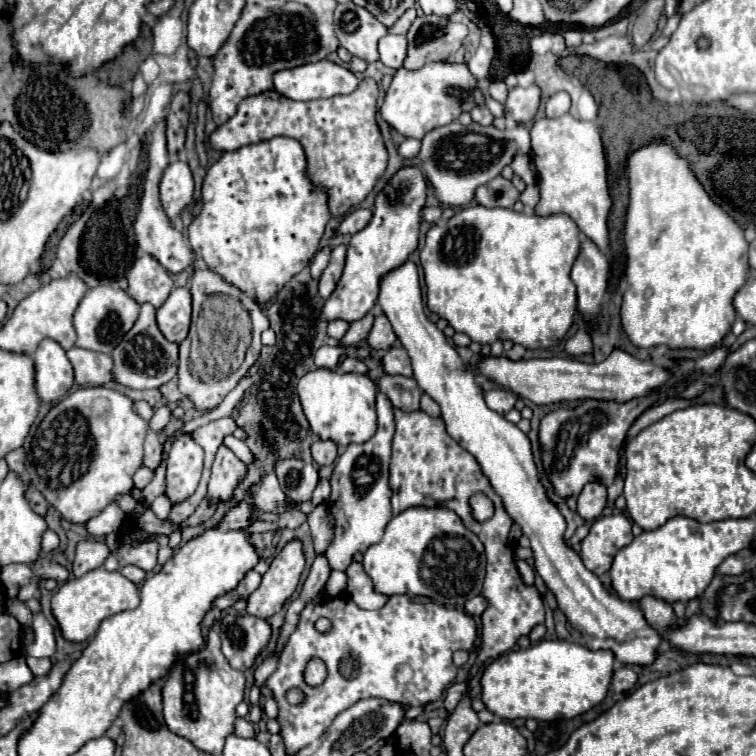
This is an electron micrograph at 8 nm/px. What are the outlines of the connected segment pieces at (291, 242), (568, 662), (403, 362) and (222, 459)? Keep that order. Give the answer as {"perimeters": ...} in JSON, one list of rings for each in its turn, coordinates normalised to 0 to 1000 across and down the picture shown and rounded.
{"perimeters":[[[[368,180],[368,183],[360,183],[360,185],[349,185],[349,188],[341,188],[341,190],[331,190],[331,193],[320,193],[317,198],[310,198],[310,201],[299,201],[294,204],[294,209],[278,220],[272,235],[270,235],[270,246],[267,246],[267,278],[265,283],[259,286],[259,291],[249,299],[249,320],[251,325],[257,328],[257,333],[262,333],[272,352],[280,354],[283,360],[288,360],[296,370],[302,370],[304,376],[315,378],[320,386],[331,389],[339,399],[354,399],[360,397],[360,392],[394,360],[399,360],[410,344],[415,341],[415,336],[421,333],[421,325],[423,325],[423,315],[429,310],[429,302],[437,291],[437,280],[434,280],[434,272],[431,272],[431,259],[418,251],[413,243],[407,243],[407,235],[402,233],[402,201],[397,196],[397,190],[386,183],[376,183],[376,180]]],[[[717,847],[696,860],[659,868],[635,897],[635,926],[643,939],[664,952],[759,950],[794,931],[804,915],[812,868],[804,860],[780,860],[749,847]]],[[[516,460],[505,476],[505,484],[511,495],[532,495],[532,497],[545,497],[545,484],[542,474],[534,460]]],[[[291,590],[286,598],[286,622],[275,640],[275,653],[288,661],[304,661],[307,648],[315,638],[315,630],[323,624],[323,611],[317,611],[299,590]]]]}

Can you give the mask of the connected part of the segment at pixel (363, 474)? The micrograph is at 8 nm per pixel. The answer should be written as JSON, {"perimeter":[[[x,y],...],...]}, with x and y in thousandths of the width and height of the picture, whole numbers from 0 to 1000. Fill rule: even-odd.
{"perimeter":[[[504,519],[497,522],[500,545],[500,571],[481,587],[463,587],[442,614],[442,627],[437,632],[439,653],[434,672],[442,683],[442,714],[431,728],[431,738],[439,754],[458,754],[466,743],[468,730],[484,730],[492,720],[500,720],[508,709],[513,690],[519,688],[513,643],[513,614],[516,614],[516,587],[521,577],[521,537],[516,526]]]}

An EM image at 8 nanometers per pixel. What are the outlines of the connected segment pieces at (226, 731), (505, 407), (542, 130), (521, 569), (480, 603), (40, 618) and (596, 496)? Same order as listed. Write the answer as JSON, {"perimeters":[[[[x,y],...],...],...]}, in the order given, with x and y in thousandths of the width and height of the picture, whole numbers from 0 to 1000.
{"perimeters":[[[[278,833],[272,841],[272,852],[267,860],[262,860],[254,870],[259,870],[259,884],[257,884],[257,931],[259,942],[249,939],[249,931],[243,929],[243,881],[246,870],[235,873],[230,884],[225,886],[225,894],[214,910],[217,921],[217,952],[228,968],[235,974],[251,979],[262,992],[275,995],[275,997],[294,997],[296,979],[310,971],[310,955],[312,955],[312,934],[323,923],[323,910],[325,910],[325,894],[317,886],[310,886],[302,873],[296,870],[291,860],[291,841]]],[[[653,513],[653,516],[643,519],[643,534],[648,542],[653,542],[659,548],[669,548],[680,540],[683,521],[677,521],[675,516],[667,516],[667,513]]],[[[746,151],[741,156],[712,156],[701,172],[704,180],[704,198],[701,209],[709,217],[712,225],[712,249],[714,249],[714,265],[706,275],[712,286],[728,286],[728,283],[751,283],[772,307],[775,315],[780,315],[796,336],[806,331],[804,302],[802,288],[810,272],[810,262],[804,254],[804,235],[802,235],[802,206],[799,193],[794,183],[794,169],[783,161],[762,159],[754,151]]],[[[683,741],[683,749],[690,767],[697,772],[704,775],[708,766],[706,751],[694,742],[694,741]]],[[[627,788],[627,791],[622,791],[622,794],[616,796],[616,810],[619,810],[622,815],[635,815],[635,812],[643,807],[643,802],[646,802],[646,796],[643,796],[640,788]]],[[[45,812],[45,849],[34,857],[34,868],[69,868],[74,862],[71,831],[58,812]]],[[[783,638],[783,640],[775,640],[770,653],[765,656],[765,680],[772,685],[772,688],[788,688],[796,683],[796,675],[802,672],[802,643],[791,640],[791,638]]]]}

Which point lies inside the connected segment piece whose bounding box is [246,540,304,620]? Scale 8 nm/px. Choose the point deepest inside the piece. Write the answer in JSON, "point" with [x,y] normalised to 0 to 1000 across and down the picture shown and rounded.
{"point":[368,772]}

